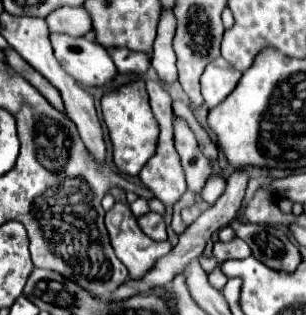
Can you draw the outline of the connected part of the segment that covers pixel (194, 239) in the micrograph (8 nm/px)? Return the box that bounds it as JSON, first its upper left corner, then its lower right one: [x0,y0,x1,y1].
[143,170,247,288]

